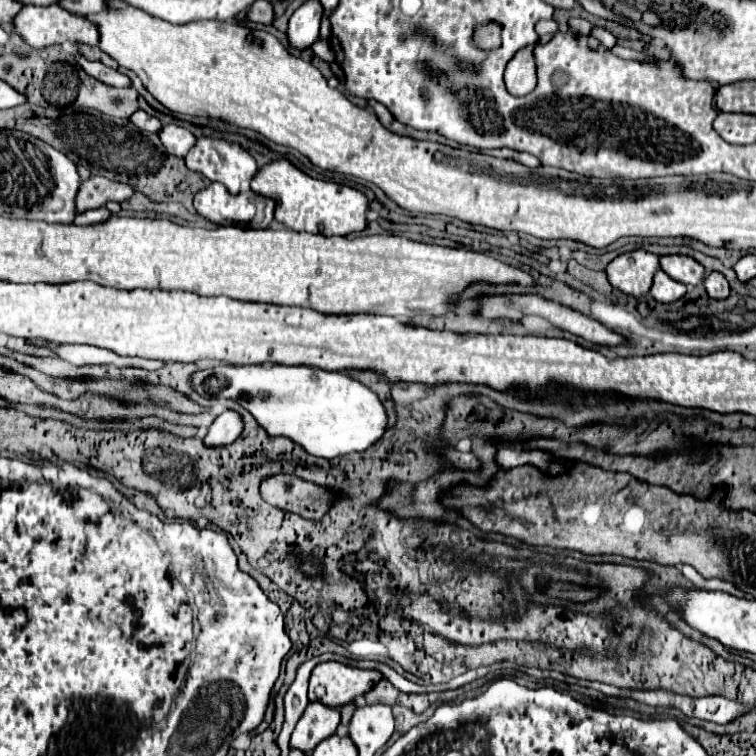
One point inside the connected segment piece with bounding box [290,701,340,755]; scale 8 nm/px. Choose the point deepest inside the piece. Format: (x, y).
(318, 722)

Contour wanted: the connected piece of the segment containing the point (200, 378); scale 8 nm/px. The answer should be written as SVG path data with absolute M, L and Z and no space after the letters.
M218 365L194 375L194 387L212 395L210 377L216 377L216 395L236 399L270 433L284 435L316 457L342 457L352 451L366 451L386 429L386 411L374 391L346 373L312 371L310 367L288 365Z

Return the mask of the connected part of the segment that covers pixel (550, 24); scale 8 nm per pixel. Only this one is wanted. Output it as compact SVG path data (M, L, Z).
M554 19L550 21L538 21L536 23L536 33L538 35L556 35L560 29L558 29L558 23Z

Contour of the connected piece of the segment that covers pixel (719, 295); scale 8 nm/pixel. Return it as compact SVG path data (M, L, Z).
M710 271L706 275L704 287L706 287L706 291L708 291L708 295L712 299L724 299L724 297L730 295L730 285L728 285L726 277L722 273L718 273L718 271Z

